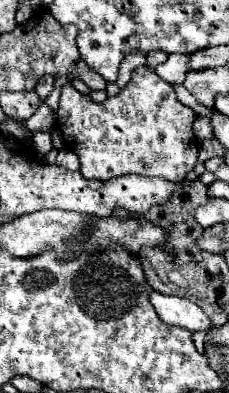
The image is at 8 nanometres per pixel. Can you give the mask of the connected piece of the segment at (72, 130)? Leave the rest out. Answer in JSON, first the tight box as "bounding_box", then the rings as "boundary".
{"bounding_box":[56,66,198,182],"boundary":[[[140,66],[132,72],[130,82],[104,102],[94,102],[66,82],[60,92],[56,128],[64,138],[64,146],[80,158],[80,174],[88,180],[138,174],[184,182],[198,158],[198,140],[192,132],[194,120],[194,110],[176,98],[174,88],[152,68]]]}

